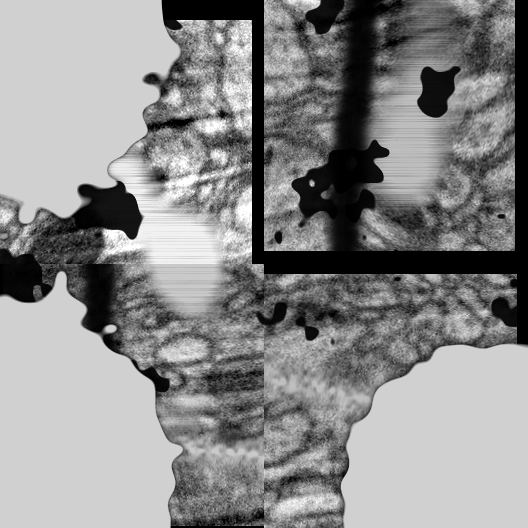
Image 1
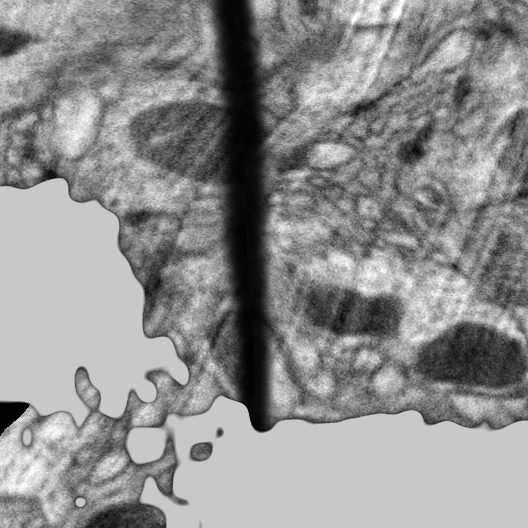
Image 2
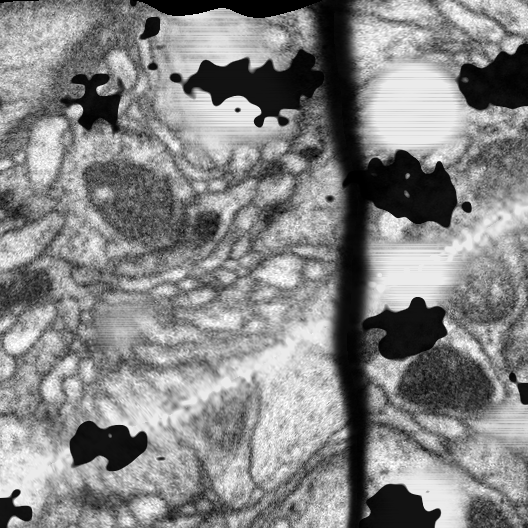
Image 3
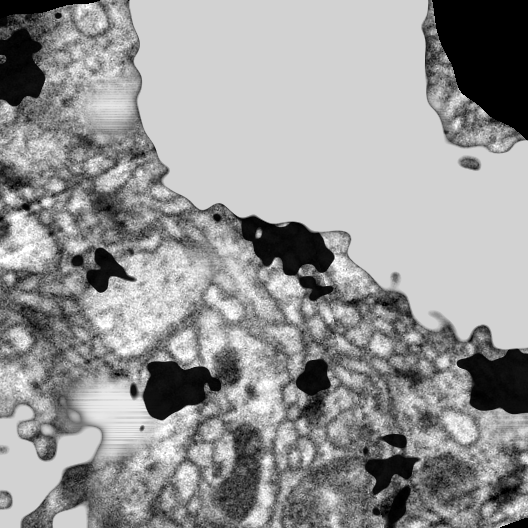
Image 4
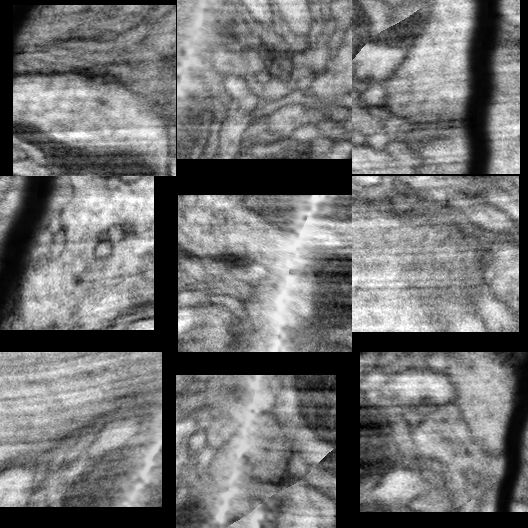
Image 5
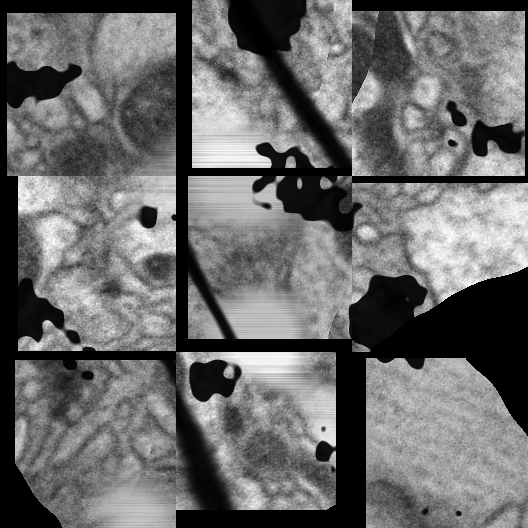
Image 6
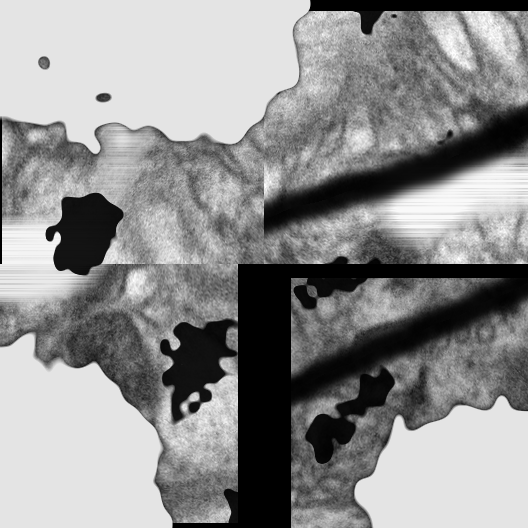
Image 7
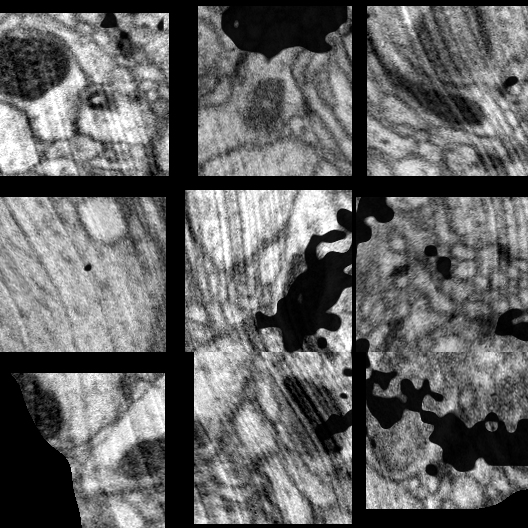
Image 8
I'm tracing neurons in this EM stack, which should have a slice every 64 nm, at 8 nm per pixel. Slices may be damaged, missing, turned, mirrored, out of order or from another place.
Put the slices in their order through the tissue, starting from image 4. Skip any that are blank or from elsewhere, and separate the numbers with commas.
4, 1, 8, 3, 2, 6, 7, 5

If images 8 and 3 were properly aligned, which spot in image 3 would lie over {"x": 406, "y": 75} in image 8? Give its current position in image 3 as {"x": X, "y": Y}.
{"x": 161, "y": 253}

